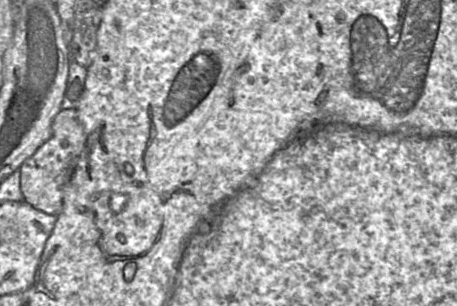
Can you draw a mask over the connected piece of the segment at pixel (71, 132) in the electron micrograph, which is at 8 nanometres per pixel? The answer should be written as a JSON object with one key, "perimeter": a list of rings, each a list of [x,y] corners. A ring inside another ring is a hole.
{"perimeter":[[[76,108],[61,109],[52,121],[52,136],[26,159],[20,169],[20,187],[24,201],[50,215],[59,215],[63,208],[64,188],[70,181],[84,149],[86,135]]]}

